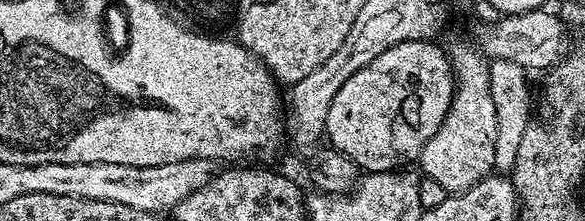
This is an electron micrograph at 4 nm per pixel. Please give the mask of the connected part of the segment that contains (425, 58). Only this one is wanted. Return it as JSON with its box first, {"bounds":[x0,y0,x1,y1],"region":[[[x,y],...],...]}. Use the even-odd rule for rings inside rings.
{"bounds":[324,40,456,173],"region":[[[433,40],[396,43],[396,47],[388,47],[384,55],[372,59],[368,67],[360,67],[360,71],[336,91],[336,99],[332,99],[332,107],[328,107],[324,137],[333,148],[352,159],[359,170],[389,173],[405,166],[402,165],[405,161],[417,162],[424,143],[428,143],[440,123],[444,123],[444,115],[448,115],[448,107],[454,102],[456,78],[447,50],[434,44],[438,43]]]}

